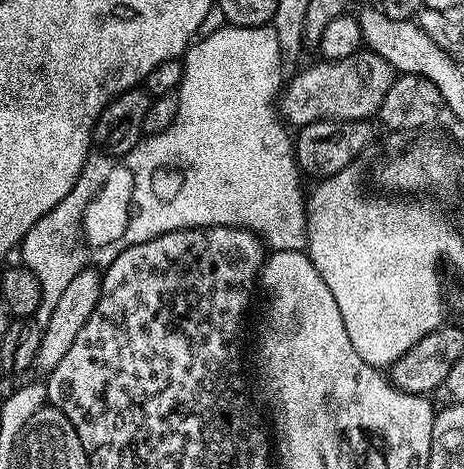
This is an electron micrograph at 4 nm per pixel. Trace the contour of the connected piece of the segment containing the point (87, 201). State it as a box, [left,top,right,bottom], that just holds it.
[21,25,307,324]

